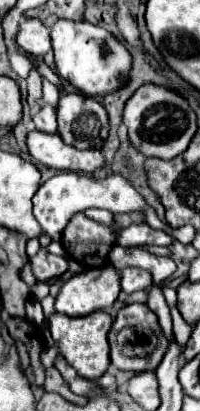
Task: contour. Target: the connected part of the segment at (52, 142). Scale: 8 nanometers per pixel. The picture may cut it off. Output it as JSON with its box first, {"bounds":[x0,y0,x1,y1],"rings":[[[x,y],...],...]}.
{"bounds":[28,131,106,175],"rings":[[[30,131],[28,153],[36,163],[42,163],[46,167],[54,167],[60,171],[78,171],[78,173],[94,175],[96,171],[106,167],[106,159],[102,151],[98,149],[80,151],[76,147],[70,147],[60,139],[58,133]]]}

